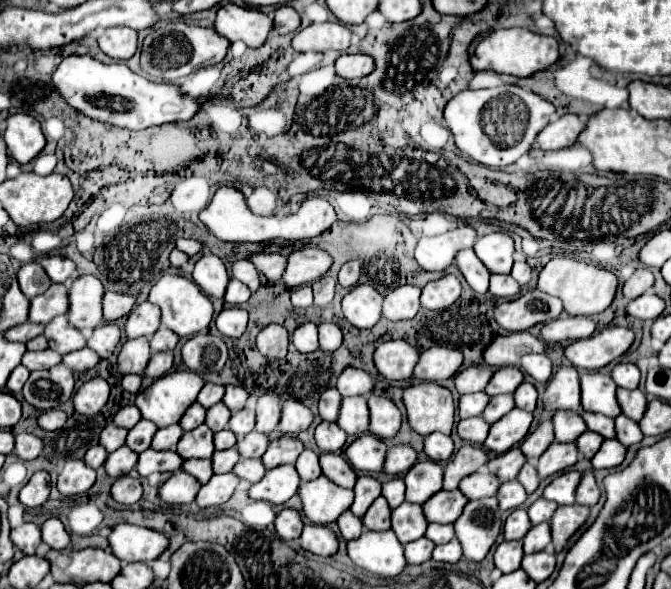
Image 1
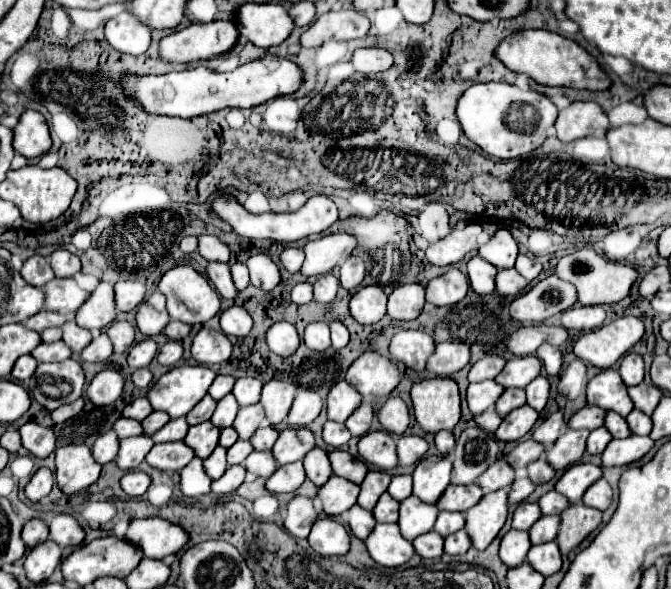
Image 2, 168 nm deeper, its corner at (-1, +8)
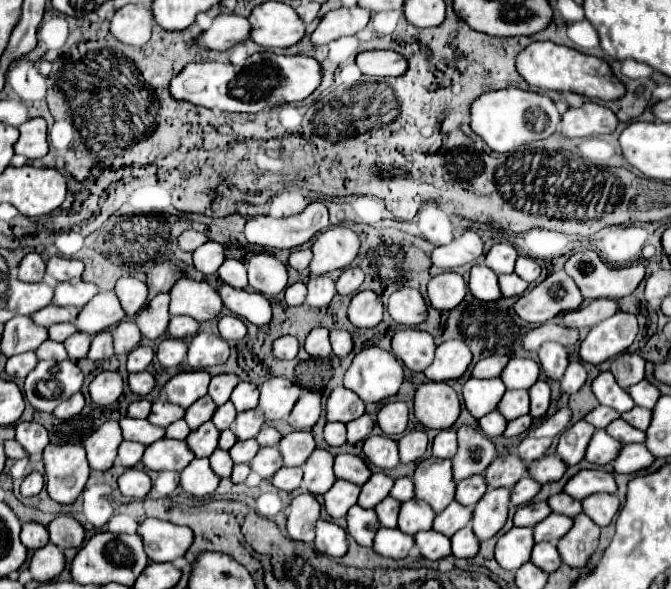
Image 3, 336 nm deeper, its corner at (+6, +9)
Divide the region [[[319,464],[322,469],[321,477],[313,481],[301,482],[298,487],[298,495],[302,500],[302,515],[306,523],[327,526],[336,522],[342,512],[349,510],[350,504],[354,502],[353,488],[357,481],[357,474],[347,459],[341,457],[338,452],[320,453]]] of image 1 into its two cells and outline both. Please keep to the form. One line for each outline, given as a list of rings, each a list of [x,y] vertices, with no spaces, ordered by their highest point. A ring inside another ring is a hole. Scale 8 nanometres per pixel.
[[[338,452],[320,453],[319,464],[322,474],[332,483],[345,489],[353,490],[357,481],[357,474],[347,459],[341,457]]]
[[[324,474],[313,481],[301,482],[297,493],[302,500],[302,515],[309,524],[327,526],[336,522],[354,502],[353,490],[332,483]]]

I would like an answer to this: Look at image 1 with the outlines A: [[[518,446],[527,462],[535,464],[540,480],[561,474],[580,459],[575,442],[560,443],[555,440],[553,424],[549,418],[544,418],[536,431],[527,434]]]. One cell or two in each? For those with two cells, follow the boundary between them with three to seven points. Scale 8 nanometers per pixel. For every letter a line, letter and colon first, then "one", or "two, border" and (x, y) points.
A: two, border (554, 439), (537, 459), (536, 464)

